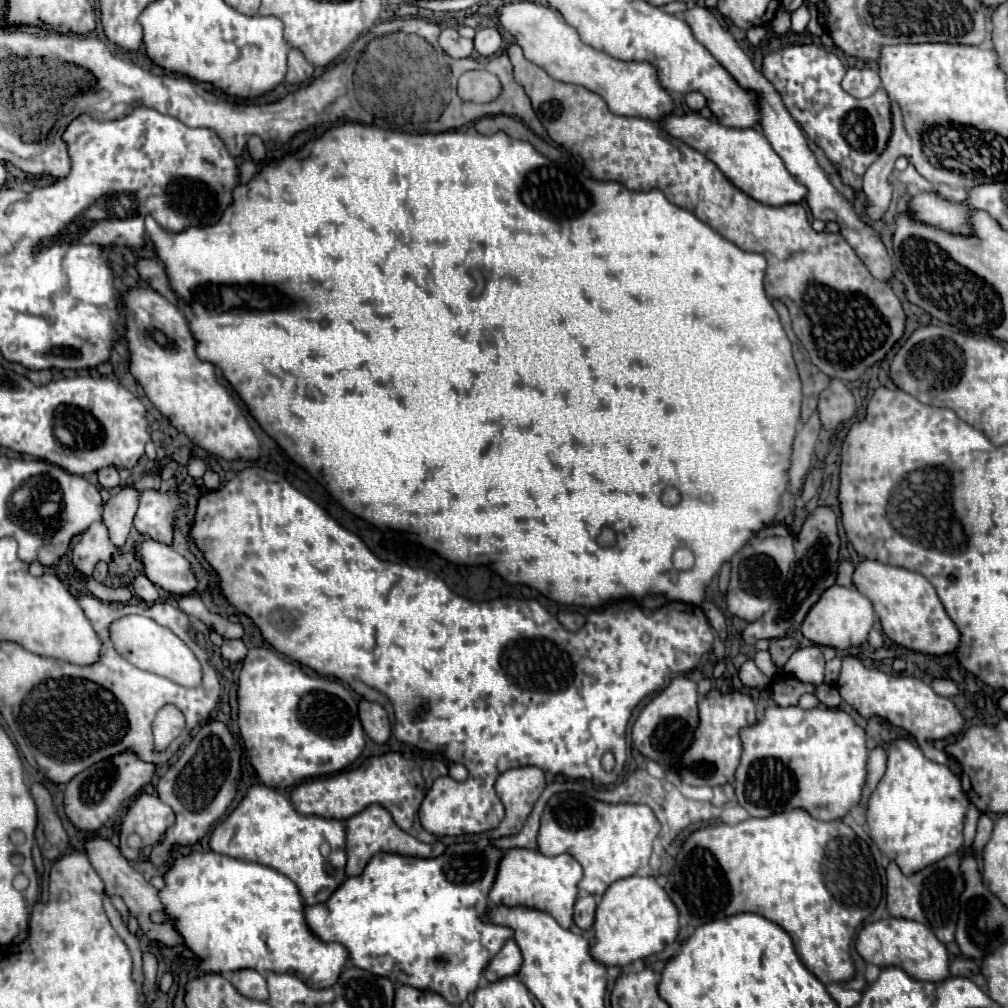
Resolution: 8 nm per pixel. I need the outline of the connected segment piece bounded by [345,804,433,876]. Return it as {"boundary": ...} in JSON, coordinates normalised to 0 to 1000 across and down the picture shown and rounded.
{"boundary":[[[368,798],[360,806],[348,810],[344,813],[344,861],[342,861],[344,869],[356,869],[360,865],[362,857],[374,845],[392,845],[392,847],[400,847],[400,849],[428,851],[430,849],[430,839],[428,837],[420,837],[414,831],[410,831],[404,825],[400,825],[392,817],[390,810],[378,798]]]}

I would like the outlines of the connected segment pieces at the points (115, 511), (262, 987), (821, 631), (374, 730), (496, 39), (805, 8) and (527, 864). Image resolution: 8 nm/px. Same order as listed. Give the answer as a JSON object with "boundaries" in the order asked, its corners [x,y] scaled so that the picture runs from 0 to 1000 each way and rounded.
{"boundaries":[[[[120,484],[102,502],[102,520],[108,524],[108,534],[114,542],[122,542],[132,524],[132,512],[136,508],[138,488],[132,484]]],[[[235,962],[229,968],[229,976],[243,990],[249,992],[265,992],[265,974],[255,962]]],[[[826,581],[816,587],[814,595],[803,605],[799,617],[795,619],[795,627],[801,635],[805,635],[811,641],[824,641],[828,645],[840,645],[850,643],[856,637],[860,637],[862,627],[868,619],[868,605],[866,599],[850,585],[850,583],[838,583],[838,581]]],[[[358,694],[356,696],[356,710],[358,710],[358,718],[362,722],[362,728],[370,736],[380,738],[380,736],[386,734],[386,730],[388,730],[386,712],[384,712],[384,706],[380,704],[378,698]]],[[[479,30],[479,34],[473,34],[473,52],[477,56],[491,54],[495,46],[497,46],[497,34],[483,34],[483,30]]],[[[795,4],[787,14],[785,14],[785,30],[795,34],[803,24],[803,4]]],[[[509,841],[503,843],[493,865],[493,873],[485,885],[485,893],[493,899],[521,899],[531,901],[537,905],[547,907],[559,921],[564,921],[568,917],[568,897],[572,893],[572,877],[578,871],[576,857],[564,849],[539,849],[533,843],[521,843],[521,841]]]]}

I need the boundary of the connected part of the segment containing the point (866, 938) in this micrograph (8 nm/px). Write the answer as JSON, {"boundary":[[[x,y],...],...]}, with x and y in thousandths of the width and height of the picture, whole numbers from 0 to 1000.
{"boundary":[[[882,911],[882,913],[870,913],[860,919],[850,929],[848,935],[850,944],[856,948],[858,954],[866,954],[872,960],[890,958],[896,960],[902,968],[910,972],[938,972],[941,970],[941,944],[936,935],[928,931],[928,927],[908,913],[898,911]]]}

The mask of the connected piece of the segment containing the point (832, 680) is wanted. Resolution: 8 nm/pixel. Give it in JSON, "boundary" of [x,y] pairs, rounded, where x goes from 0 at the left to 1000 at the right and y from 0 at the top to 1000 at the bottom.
{"boundary":[[[826,653],[818,659],[818,679],[826,681],[832,675],[832,667],[834,667],[834,653]]]}

